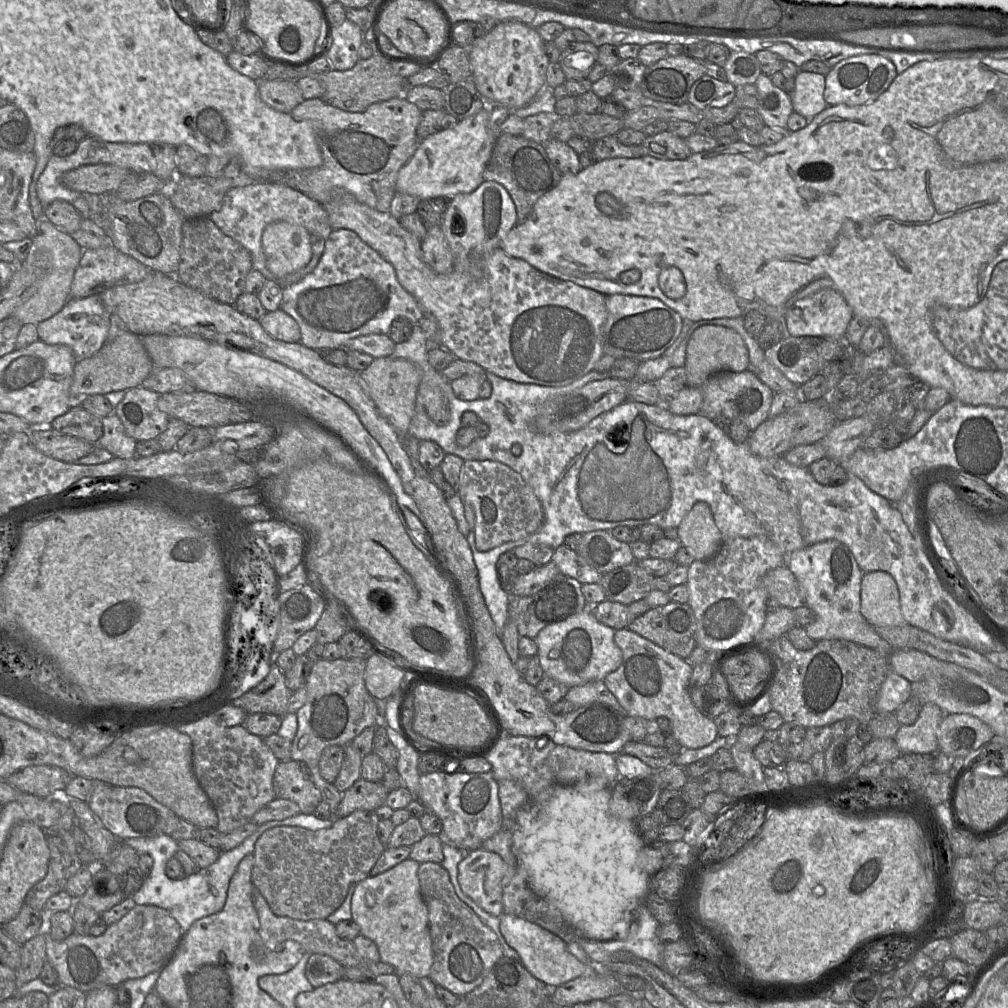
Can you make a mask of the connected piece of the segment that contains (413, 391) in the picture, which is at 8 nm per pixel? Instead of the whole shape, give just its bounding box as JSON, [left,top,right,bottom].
[360,357,421,437]

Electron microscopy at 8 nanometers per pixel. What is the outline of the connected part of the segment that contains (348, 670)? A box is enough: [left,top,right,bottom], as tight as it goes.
[291,658,386,814]

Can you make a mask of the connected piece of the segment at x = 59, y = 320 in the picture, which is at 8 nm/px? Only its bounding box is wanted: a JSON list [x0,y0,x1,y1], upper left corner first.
[37,295,110,360]

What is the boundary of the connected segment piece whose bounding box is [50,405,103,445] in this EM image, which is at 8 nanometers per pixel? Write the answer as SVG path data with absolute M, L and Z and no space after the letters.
M73 405L65 414L55 418L50 426L62 434L74 436L95 445L103 434L102 420L80 405Z

